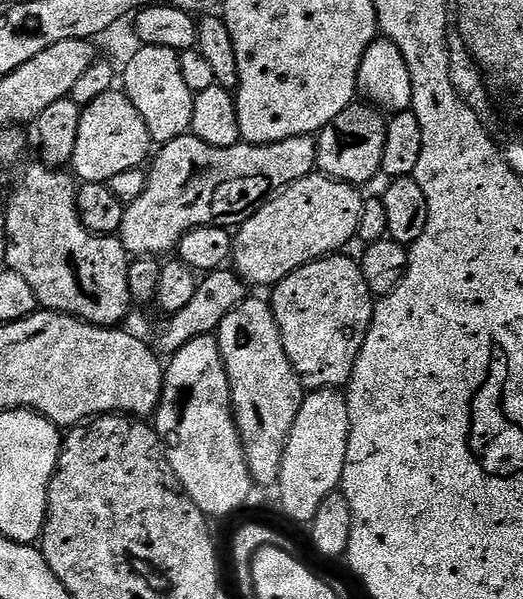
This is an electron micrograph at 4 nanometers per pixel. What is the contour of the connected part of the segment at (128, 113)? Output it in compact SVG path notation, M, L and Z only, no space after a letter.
M121 89L104 92L104 96L96 96L96 100L82 107L80 132L76 136L76 152L72 163L73 177L79 183L109 184L112 176L139 169L151 154L152 143L148 124L144 124L144 116L136 112L132 100L128 100L128 96Z

